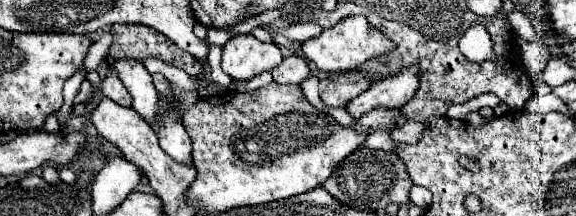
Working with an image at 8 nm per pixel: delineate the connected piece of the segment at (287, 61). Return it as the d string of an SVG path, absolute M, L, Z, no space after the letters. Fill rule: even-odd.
M288 56L282 60L282 64L278 68L274 68L272 78L278 84L300 84L308 78L308 74L310 74L310 68L304 58Z

